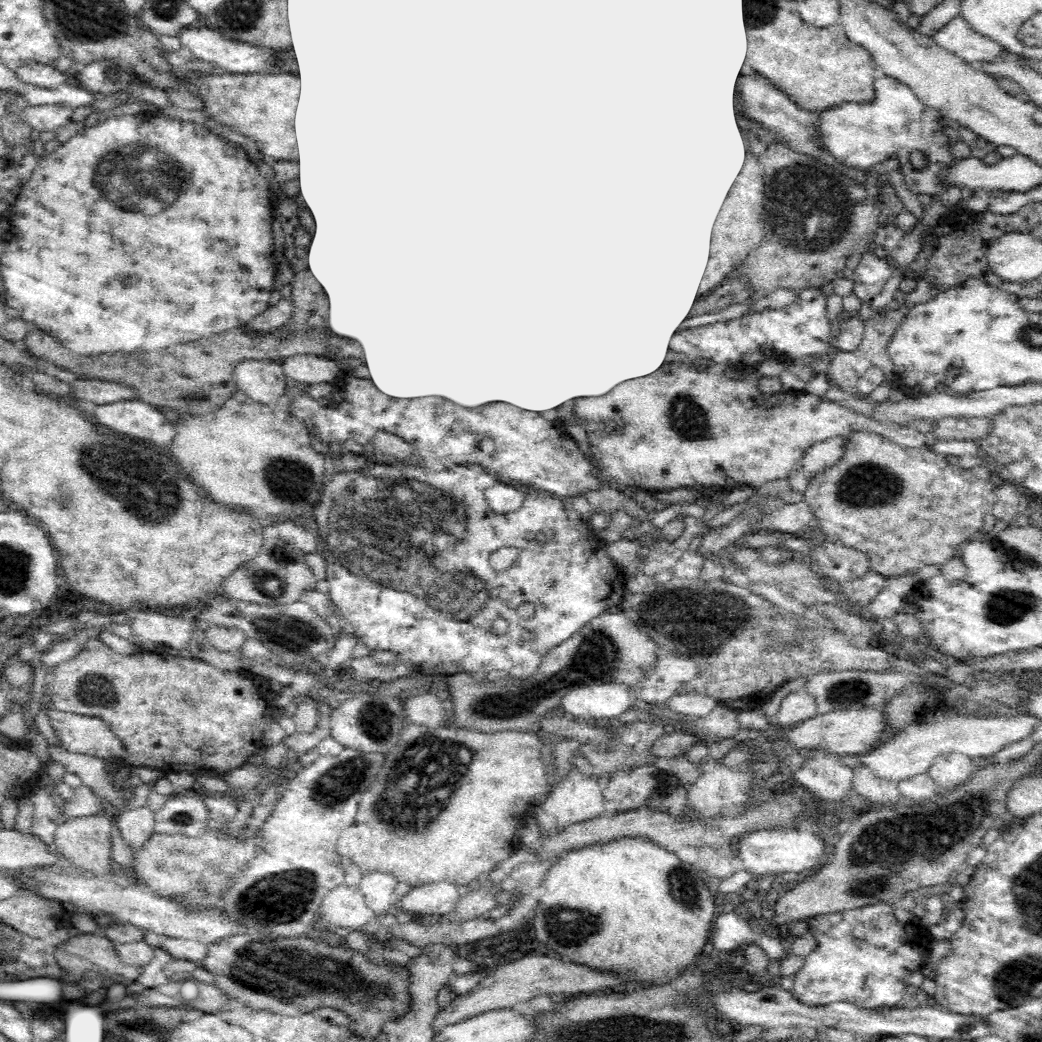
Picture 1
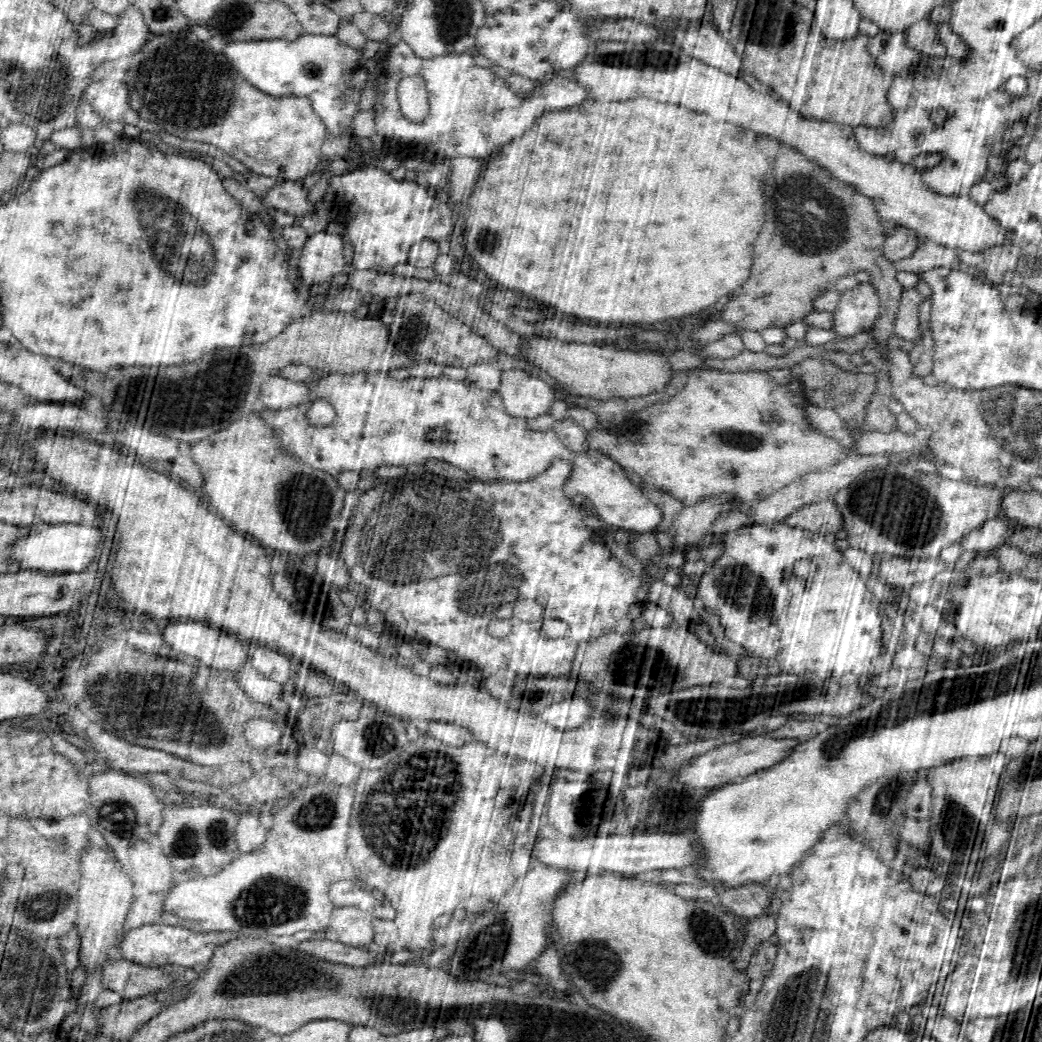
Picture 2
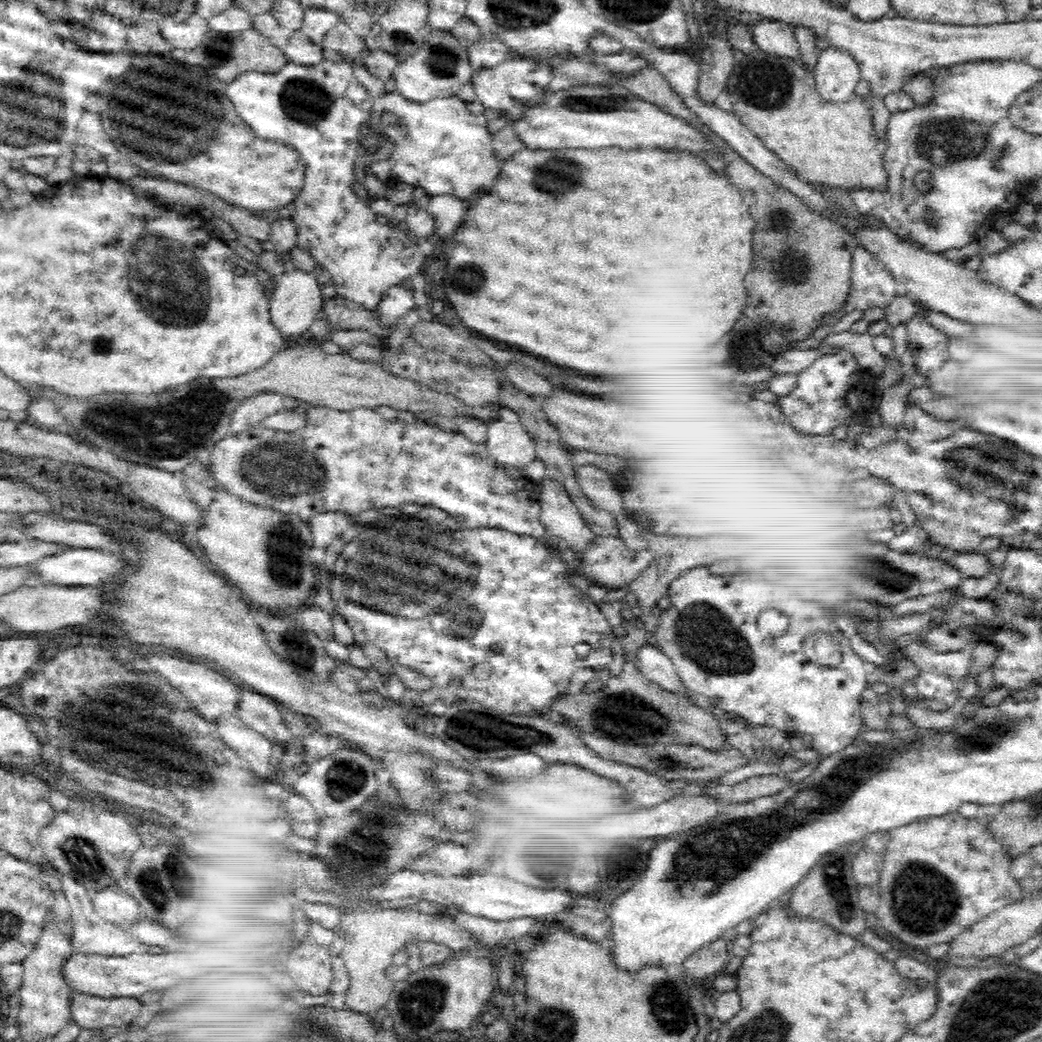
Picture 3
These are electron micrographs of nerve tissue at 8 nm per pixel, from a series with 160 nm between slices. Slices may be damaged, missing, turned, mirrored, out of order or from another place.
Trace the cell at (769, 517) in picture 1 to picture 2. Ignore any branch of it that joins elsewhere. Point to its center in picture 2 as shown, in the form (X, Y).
(824, 518)

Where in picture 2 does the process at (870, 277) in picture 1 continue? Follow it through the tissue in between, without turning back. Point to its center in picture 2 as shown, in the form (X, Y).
(856, 312)

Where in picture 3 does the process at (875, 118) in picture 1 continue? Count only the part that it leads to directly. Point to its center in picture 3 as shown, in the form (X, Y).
(971, 195)

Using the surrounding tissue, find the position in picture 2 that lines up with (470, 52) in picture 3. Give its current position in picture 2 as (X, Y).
(479, 14)

